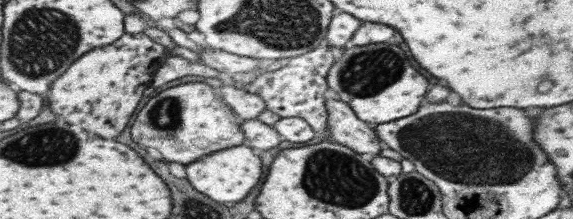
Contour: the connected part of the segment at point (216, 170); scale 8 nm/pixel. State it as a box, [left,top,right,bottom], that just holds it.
[188,146,264,202]

